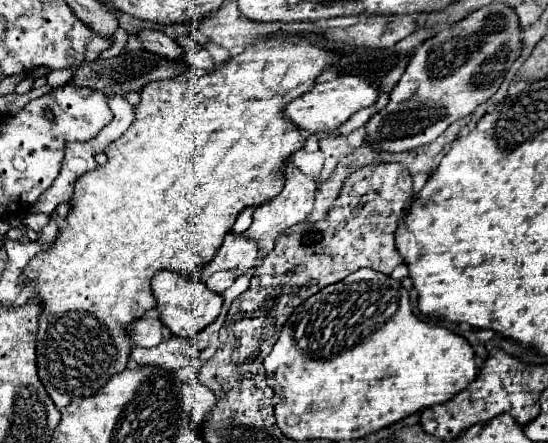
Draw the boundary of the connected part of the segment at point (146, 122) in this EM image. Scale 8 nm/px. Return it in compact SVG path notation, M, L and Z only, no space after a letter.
M315 34L295 36L293 40L261 40L215 72L196 76L186 70L173 80L157 80L141 90L135 122L105 148L107 164L75 182L67 230L59 230L53 244L39 252L19 278L19 284L37 284L33 298L43 306L37 334L37 368L57 408L67 406L77 396L97 394L115 372L127 368L133 348L127 328L155 306L151 278L159 270L199 272L213 260L243 208L261 206L281 192L283 176L279 170L305 142L305 132L285 120L281 110L313 88L315 78L339 58L321 40Z

